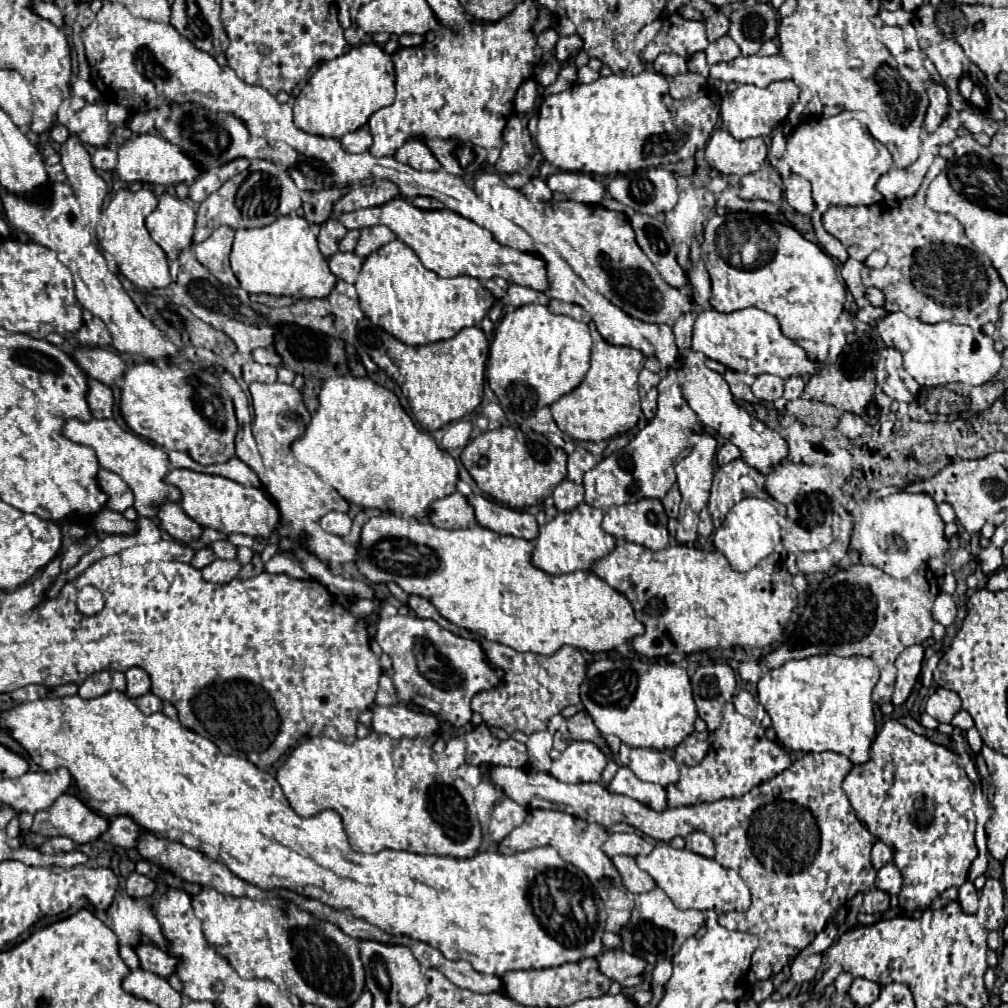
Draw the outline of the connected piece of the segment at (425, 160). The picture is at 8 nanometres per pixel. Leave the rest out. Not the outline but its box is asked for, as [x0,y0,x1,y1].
[395,139,441,171]

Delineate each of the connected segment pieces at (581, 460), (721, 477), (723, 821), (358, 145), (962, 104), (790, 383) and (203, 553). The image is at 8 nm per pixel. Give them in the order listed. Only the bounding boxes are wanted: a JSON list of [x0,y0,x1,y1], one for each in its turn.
[[567,449,597,483],[707,459,767,529],[455,753,877,979],[339,129,373,153],[923,39,971,111],[783,377,805,399],[181,549,215,569]]

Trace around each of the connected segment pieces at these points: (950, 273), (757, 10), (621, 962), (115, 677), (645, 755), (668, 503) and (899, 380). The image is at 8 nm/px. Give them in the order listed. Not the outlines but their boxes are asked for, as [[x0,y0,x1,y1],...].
[[821,179,1007,329],[727,3,777,55],[595,949,645,983],[79,671,125,699],[617,745,679,787],[663,485,681,517],[877,349,919,403]]

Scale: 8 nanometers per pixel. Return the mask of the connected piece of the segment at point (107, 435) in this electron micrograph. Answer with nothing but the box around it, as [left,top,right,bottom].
[61,417,179,519]

